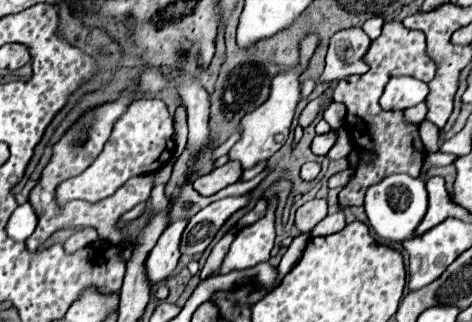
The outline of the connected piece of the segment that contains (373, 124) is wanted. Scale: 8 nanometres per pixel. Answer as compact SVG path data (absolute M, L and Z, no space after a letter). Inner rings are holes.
M384 21L382 35L372 41L366 57L370 71L364 75L350 77L348 81L340 81L334 89L334 101L346 105L346 117L344 117L344 129L348 129L348 135L352 137L356 149L374 153L374 161L360 161L360 165L354 169L354 175L346 187L342 187L338 205L340 211L352 205L364 203L364 189L374 185L376 181L382 181L384 177L392 173L408 173L412 177L420 175L420 167L424 161L424 145L418 135L418 125L408 123L404 119L404 111L384 111L378 107L378 99L382 95L390 77L405 75L414 77L425 83L429 83L435 76L436 65L426 54L426 38L419 30L406 29L400 21ZM354 117L360 117L362 129L356 137L356 121Z

